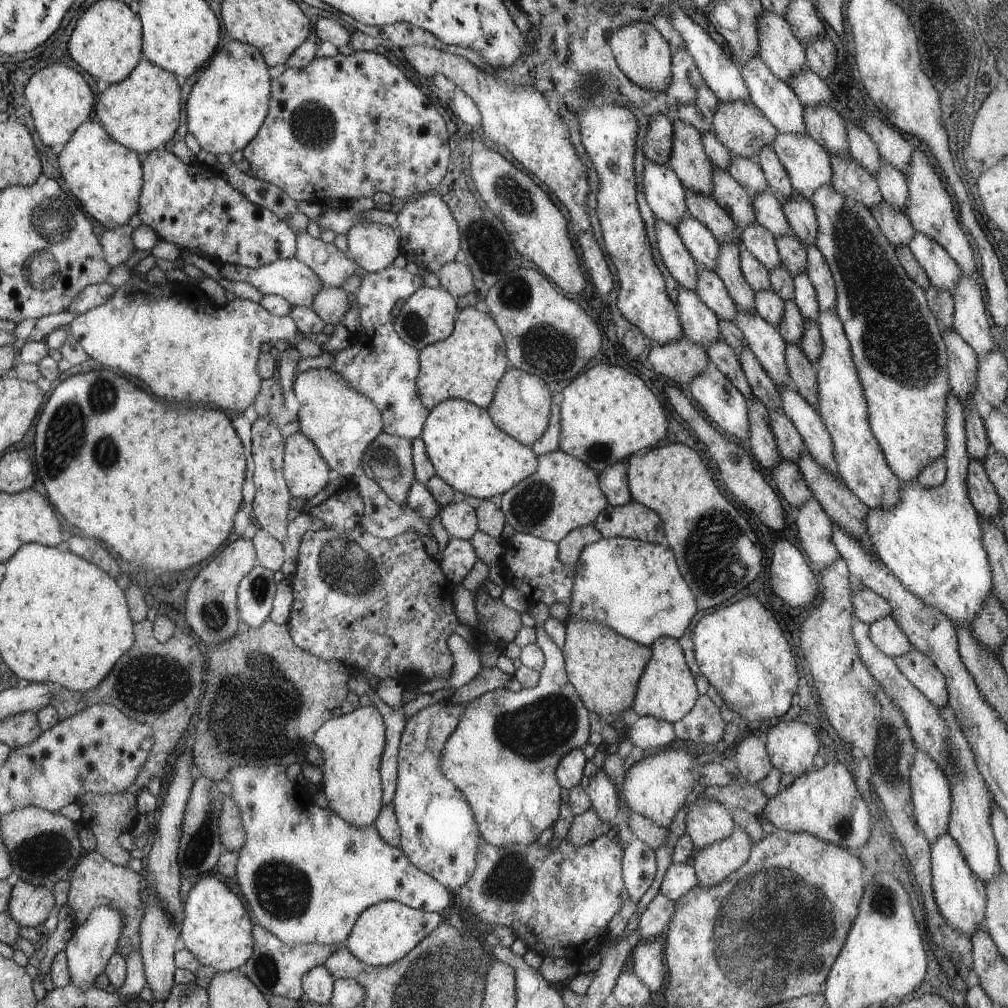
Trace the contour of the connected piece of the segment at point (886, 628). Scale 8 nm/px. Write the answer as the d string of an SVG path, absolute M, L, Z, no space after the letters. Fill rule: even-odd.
M890 614L869 625L872 642L890 658L896 659L913 648L912 643Z

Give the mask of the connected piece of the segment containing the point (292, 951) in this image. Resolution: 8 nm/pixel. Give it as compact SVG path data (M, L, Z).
M256 925L254 928L254 954L246 964L239 968L239 971L247 976L264 993L264 996L272 997L278 995L292 1000L304 999L303 976L311 968L324 965L332 954L336 952L338 945L287 945L275 935L268 932L268 929Z

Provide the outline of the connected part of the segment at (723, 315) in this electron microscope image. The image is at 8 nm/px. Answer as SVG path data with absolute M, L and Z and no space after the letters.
M699 266L695 293L714 314L717 314L720 321L725 320L735 324L739 310L716 273Z

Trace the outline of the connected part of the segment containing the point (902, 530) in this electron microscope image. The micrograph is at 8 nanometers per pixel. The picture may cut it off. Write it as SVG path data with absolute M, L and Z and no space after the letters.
M951 392L947 398L947 418L945 433L947 445L944 453L947 473L944 482L937 487L924 488L917 480L902 483L901 499L889 511L870 509L865 518L868 534L877 557L887 566L888 570L902 583L902 586L947 616L955 626L970 627L972 621L983 610L993 587L993 576L986 549L983 545L983 528L981 518L972 506L967 489L967 470L969 459L966 444L966 427L964 407Z

